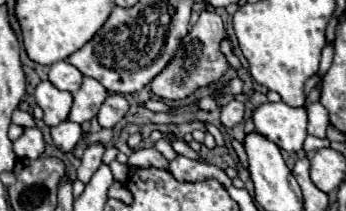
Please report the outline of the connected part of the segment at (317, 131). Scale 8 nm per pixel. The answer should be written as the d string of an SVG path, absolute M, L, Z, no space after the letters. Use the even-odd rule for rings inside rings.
M313 103L307 109L309 109L309 125L307 125L309 135L317 135L317 137L325 139L327 137L327 125L329 125L327 109L319 103Z

